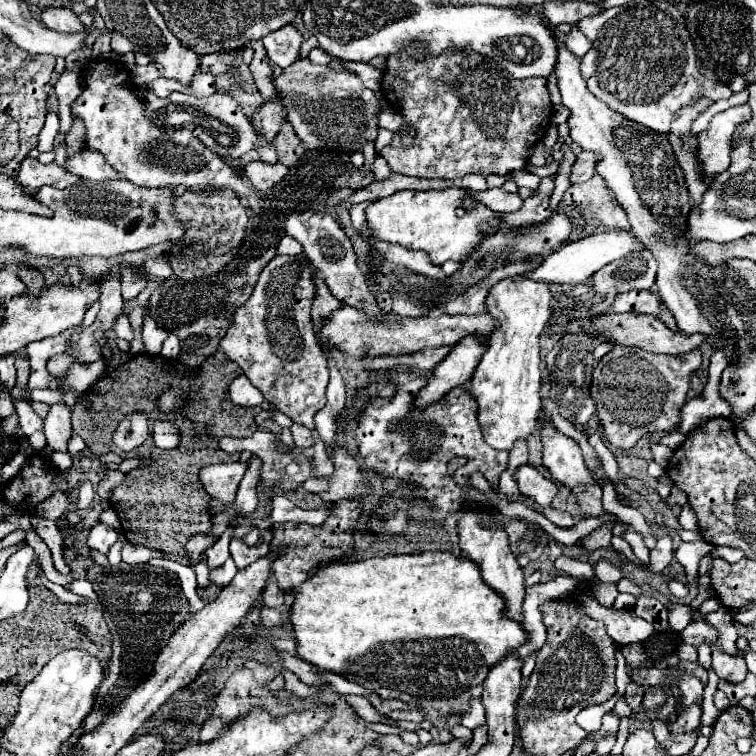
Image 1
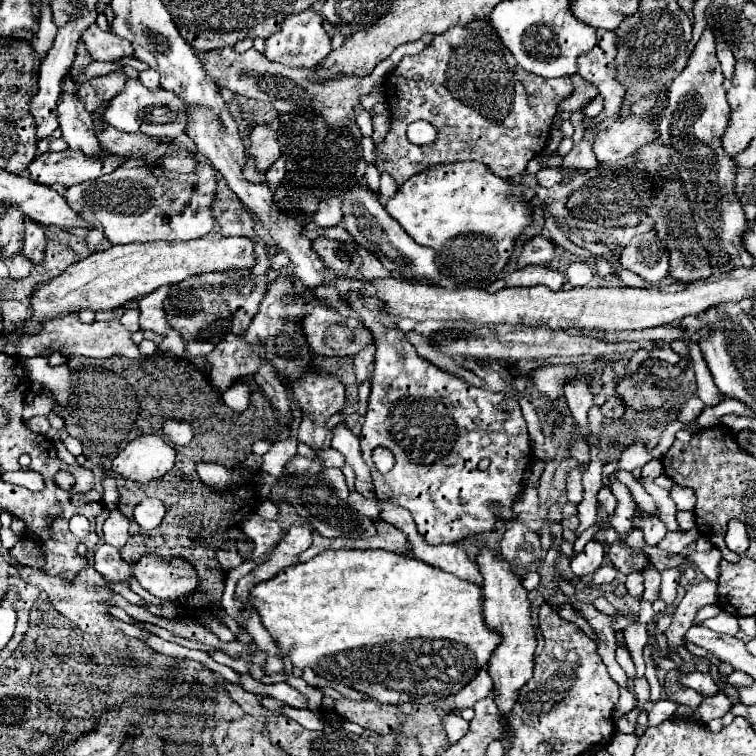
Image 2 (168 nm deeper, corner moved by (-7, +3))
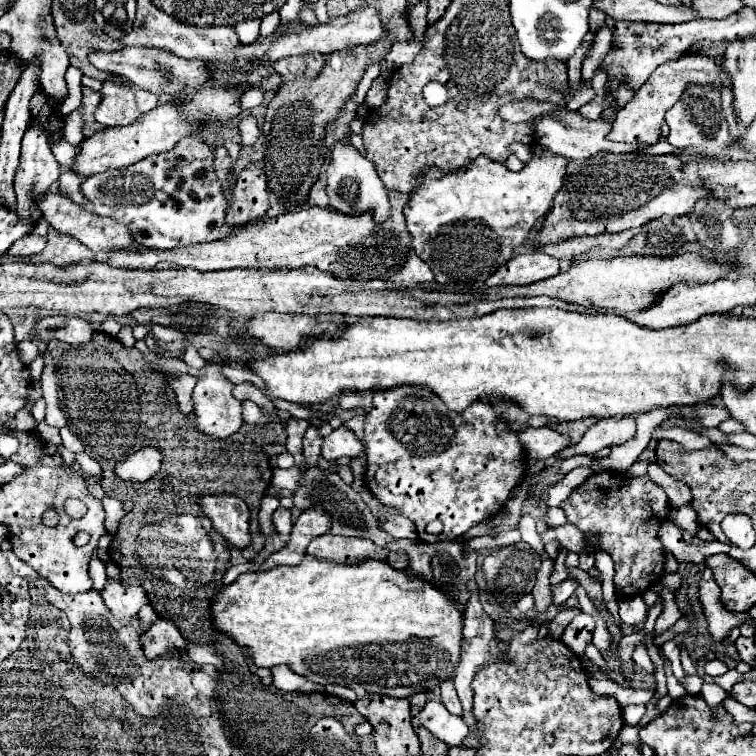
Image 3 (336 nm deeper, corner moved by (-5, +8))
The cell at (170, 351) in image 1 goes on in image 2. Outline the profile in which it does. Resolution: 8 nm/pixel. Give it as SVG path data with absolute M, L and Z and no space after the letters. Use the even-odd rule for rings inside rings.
M194 340L186 343L186 350L189 351L194 357L199 357L204 354L208 354L214 349L214 344L210 342L200 342L200 340Z

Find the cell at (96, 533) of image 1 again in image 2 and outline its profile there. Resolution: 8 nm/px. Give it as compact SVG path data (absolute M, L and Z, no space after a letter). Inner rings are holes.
M102 544L96 546L94 550L94 568L110 582L128 582L128 578L132 576L130 564L126 560L122 560L120 550L110 546L110 544Z

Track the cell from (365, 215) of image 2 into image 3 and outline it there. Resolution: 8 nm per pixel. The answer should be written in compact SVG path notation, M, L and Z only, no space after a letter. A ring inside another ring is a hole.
M342 141L332 145L330 163L326 167L326 193L330 197L330 207L340 211L340 213L346 213L346 215L358 213L360 215L364 211L372 211L376 223L380 223L380 225L388 225L390 223L388 189L384 189L384 183L380 181L372 161L368 161L352 145L346 145Z

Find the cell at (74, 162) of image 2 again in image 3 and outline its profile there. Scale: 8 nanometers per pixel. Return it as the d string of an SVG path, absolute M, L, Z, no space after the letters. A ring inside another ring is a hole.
M216 85L216 89L212 87L202 87L196 93L192 93L192 97L188 97L188 101L182 101L180 107L174 107L174 103L164 103L158 105L156 109L148 111L144 117L140 117L140 121L134 121L128 127L110 127L106 131L94 133L90 139L86 139L80 145L80 153L74 159L72 169L76 173L84 173L84 175L96 175L108 169L122 169L128 167L148 155L156 155L156 153L166 153L168 149L172 149L182 137L190 137L196 133L196 125L200 125L200 121L228 121L234 119L236 115L240 115L240 95L246 89L220 89L220 85Z

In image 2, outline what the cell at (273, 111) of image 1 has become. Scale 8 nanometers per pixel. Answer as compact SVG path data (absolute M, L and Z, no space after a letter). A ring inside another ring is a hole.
M258 124L250 134L250 156L256 158L256 166L260 172L266 172L270 164L280 158L278 134L268 124Z

